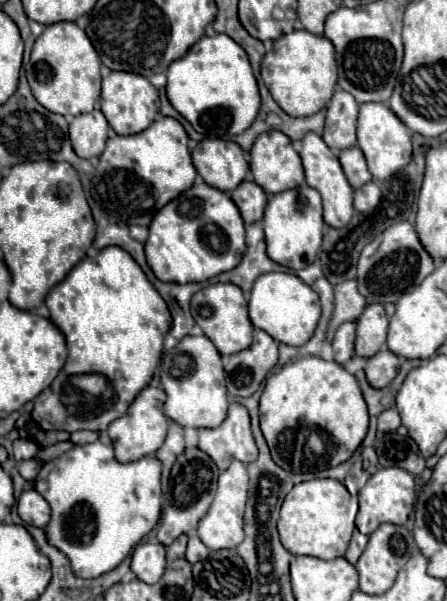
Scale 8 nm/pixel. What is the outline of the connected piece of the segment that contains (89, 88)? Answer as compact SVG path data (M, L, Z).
M53 23L43 29L31 51L31 67L27 67L27 81L33 97L49 111L59 115L91 113L101 93L101 61L91 45L87 33L77 23Z

